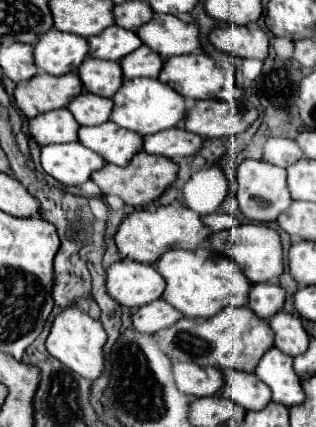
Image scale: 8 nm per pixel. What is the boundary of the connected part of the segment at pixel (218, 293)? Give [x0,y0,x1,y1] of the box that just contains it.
[155,247,249,317]

